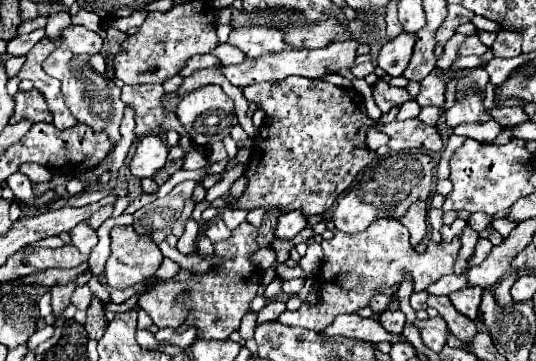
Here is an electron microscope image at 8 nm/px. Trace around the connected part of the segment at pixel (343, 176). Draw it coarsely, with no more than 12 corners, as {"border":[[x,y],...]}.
{"border":[[245,86],[265,112],[229,208],[325,214],[375,158],[357,90]]}

